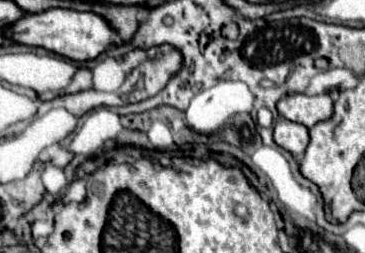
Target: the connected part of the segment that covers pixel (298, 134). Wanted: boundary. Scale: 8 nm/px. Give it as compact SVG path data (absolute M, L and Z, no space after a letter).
M278 119L274 125L274 143L292 153L296 161L300 161L308 147L308 129L302 127L300 123Z

